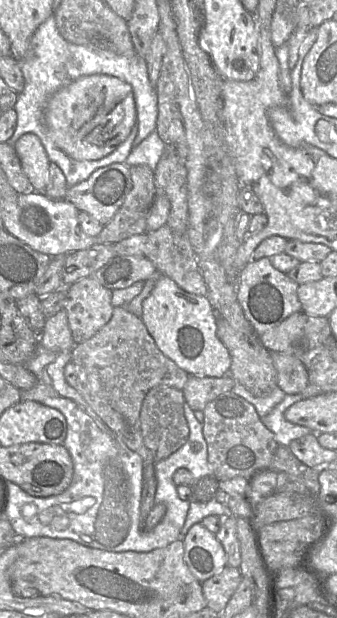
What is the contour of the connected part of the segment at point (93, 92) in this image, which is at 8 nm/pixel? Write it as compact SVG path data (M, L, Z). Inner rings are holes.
M105 74L78 78L54 93L44 113L47 132L54 143L76 160L101 159L121 145L136 122L133 90L127 82Z

